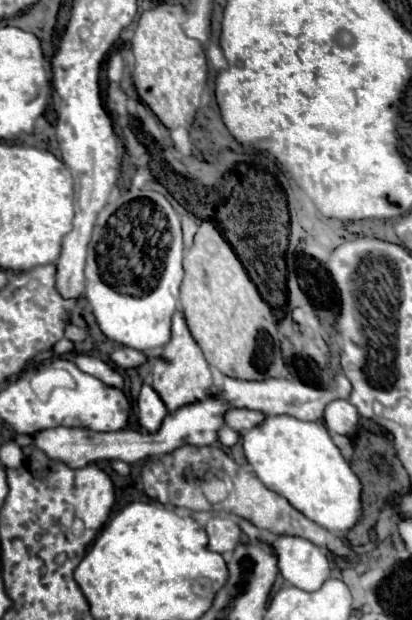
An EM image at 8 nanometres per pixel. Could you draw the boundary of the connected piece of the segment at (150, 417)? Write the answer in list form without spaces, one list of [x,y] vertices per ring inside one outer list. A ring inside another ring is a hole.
[[[143,384],[137,406],[139,406],[139,426],[151,434],[157,432],[161,428],[163,418],[167,416],[167,408],[163,408],[163,402],[149,384]]]

